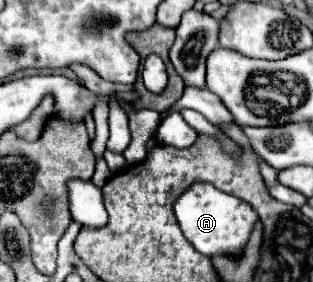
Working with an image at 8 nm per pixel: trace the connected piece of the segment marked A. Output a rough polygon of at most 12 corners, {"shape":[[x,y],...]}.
{"shape":[[195,182],[175,202],[183,236],[205,256],[239,258],[257,212]]}

